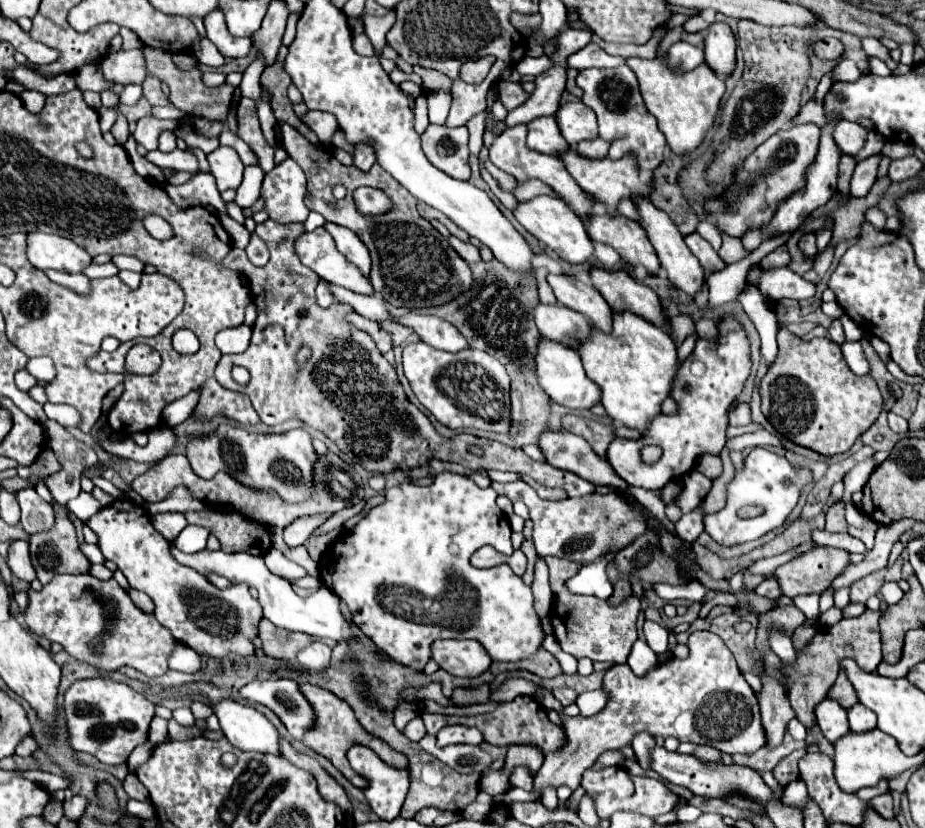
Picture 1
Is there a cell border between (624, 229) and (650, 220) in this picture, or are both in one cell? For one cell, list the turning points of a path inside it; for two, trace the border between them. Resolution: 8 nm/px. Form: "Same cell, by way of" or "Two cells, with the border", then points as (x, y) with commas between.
Two cells, with the border (639, 221), (641, 226), (647, 231), (647, 236), (659, 257), (662, 267)

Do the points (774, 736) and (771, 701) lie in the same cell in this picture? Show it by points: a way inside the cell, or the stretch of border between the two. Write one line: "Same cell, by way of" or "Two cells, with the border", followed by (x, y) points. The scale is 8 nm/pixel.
Same cell, by way of (772, 727)

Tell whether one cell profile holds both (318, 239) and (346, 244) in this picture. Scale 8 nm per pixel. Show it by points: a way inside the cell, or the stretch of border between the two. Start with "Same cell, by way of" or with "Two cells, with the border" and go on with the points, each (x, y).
Two cells, with the border (323, 227), (333, 237), (337, 250), (347, 260), (355, 264), (365, 276), (369, 277)

